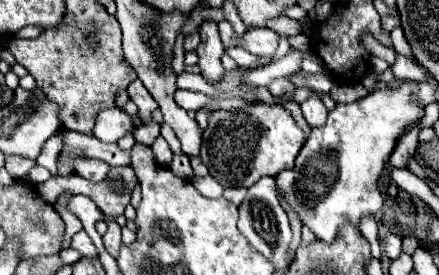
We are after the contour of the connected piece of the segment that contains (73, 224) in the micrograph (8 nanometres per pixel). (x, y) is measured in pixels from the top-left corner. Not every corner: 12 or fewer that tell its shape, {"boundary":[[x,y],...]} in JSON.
{"boundary":[[64,200],[56,202],[56,210],[66,222],[62,248],[70,246],[76,232],[82,230],[80,220],[66,210]]}

